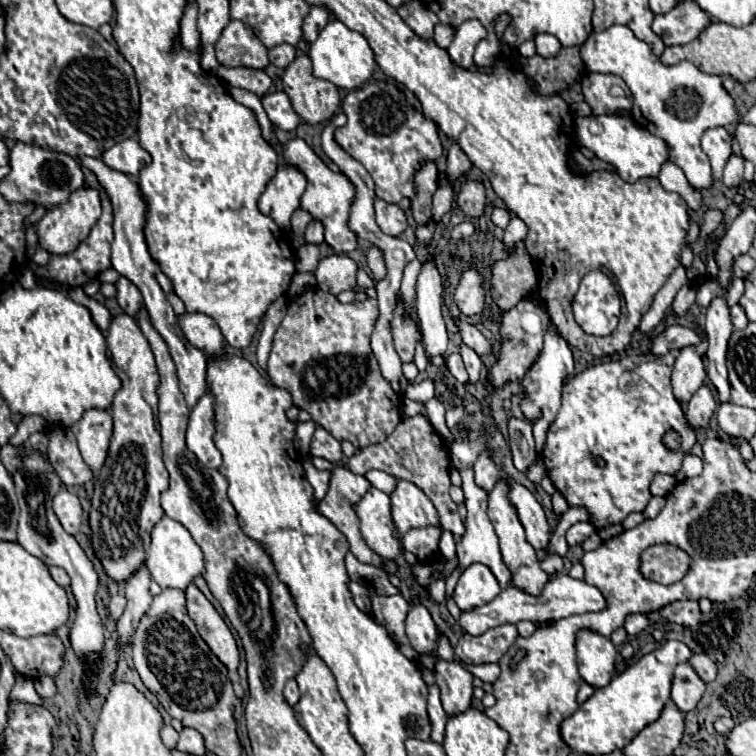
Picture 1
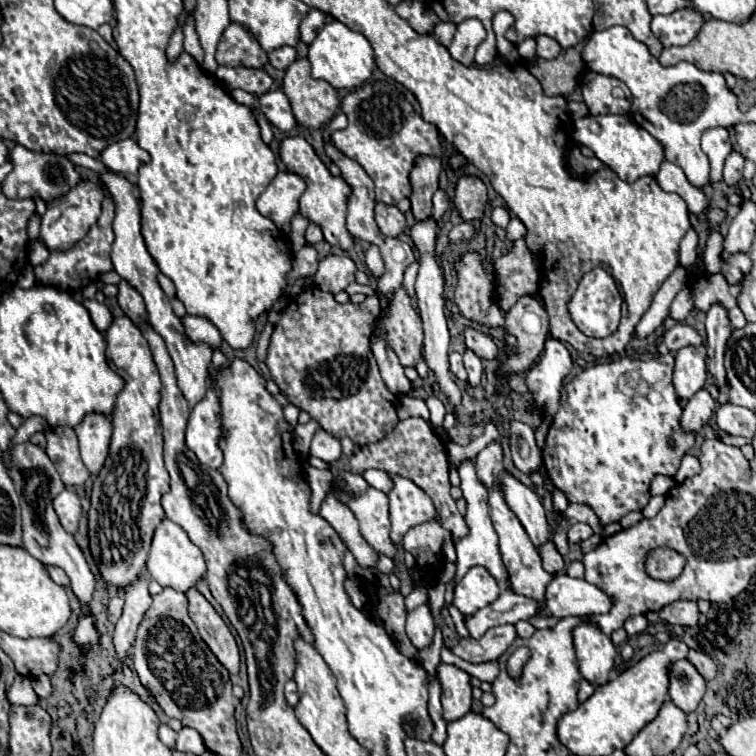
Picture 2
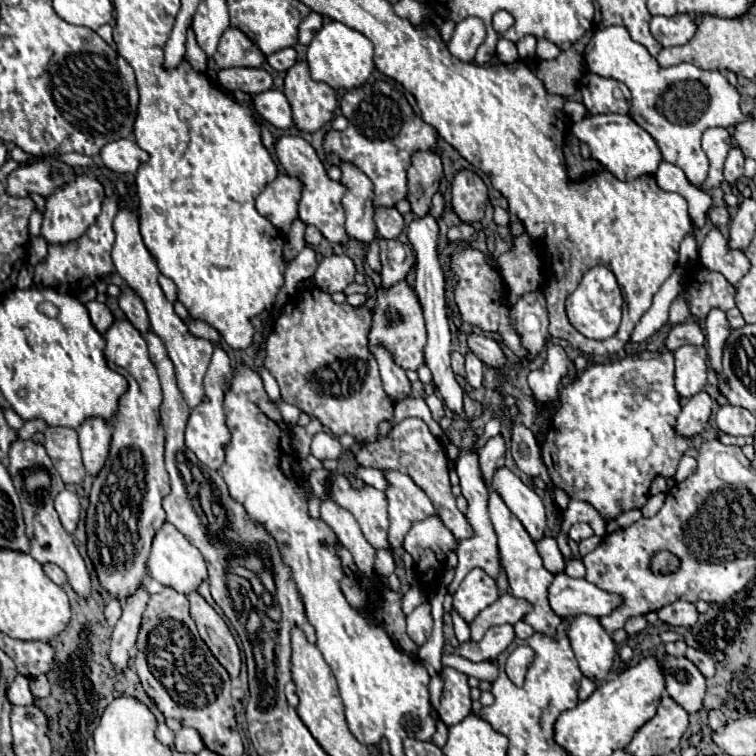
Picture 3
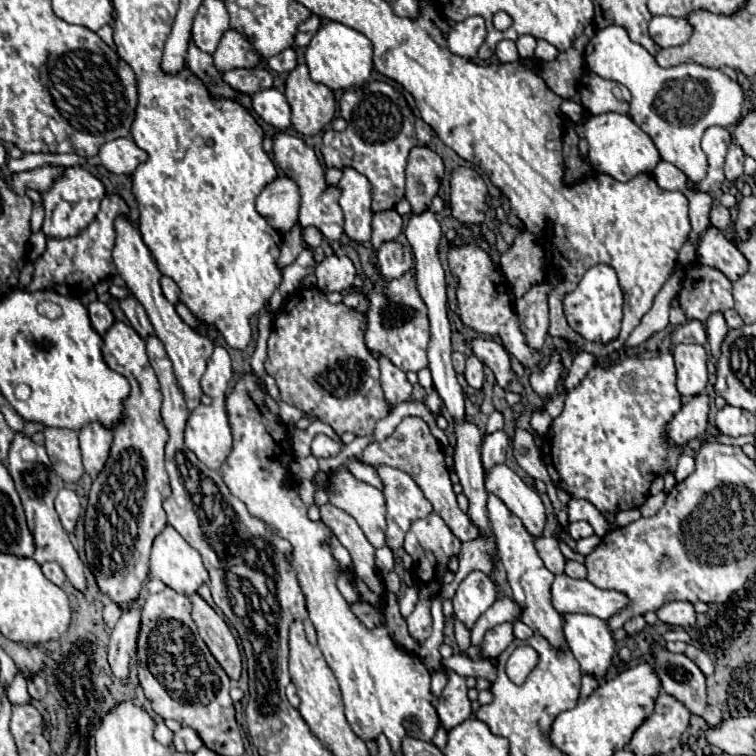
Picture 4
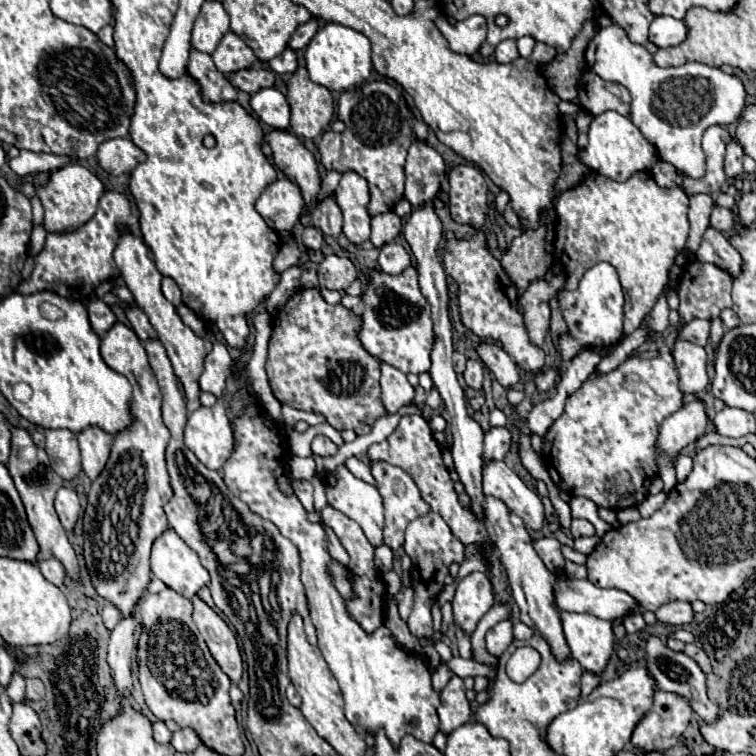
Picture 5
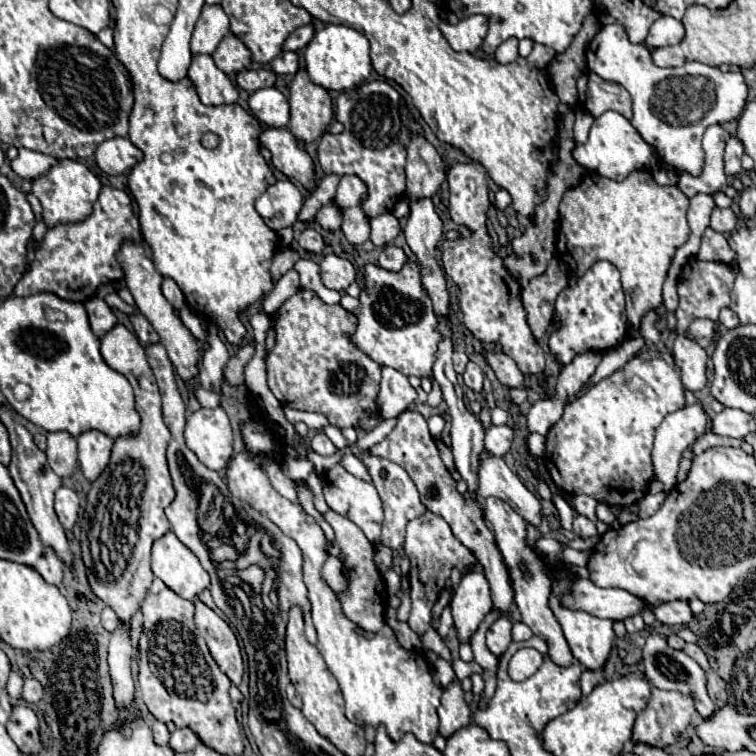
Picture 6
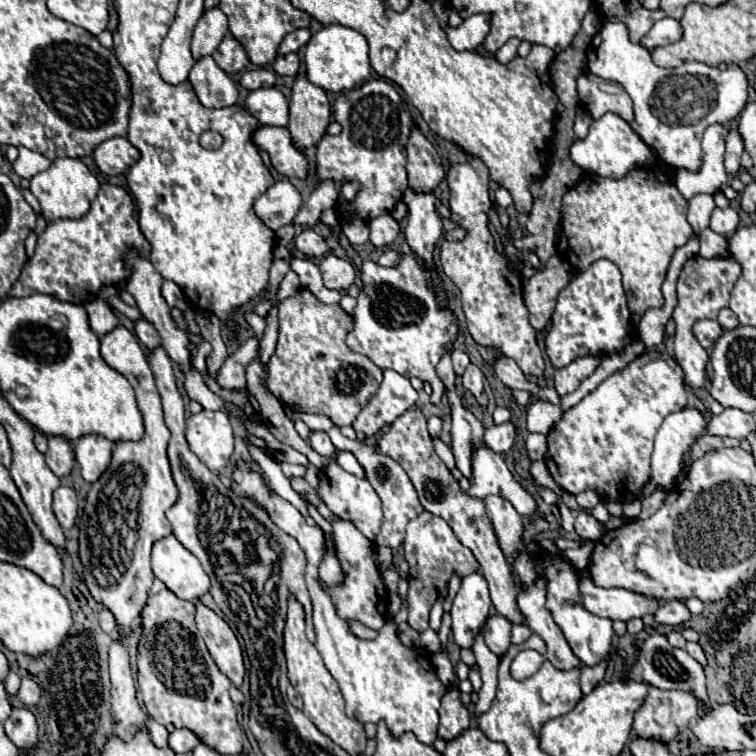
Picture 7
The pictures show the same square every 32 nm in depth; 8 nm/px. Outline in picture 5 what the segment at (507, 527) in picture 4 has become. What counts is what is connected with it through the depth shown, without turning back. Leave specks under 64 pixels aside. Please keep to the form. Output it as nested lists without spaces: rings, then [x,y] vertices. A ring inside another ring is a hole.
[[[488,496],[484,500],[484,518],[490,524],[494,546],[500,552],[500,562],[506,568],[508,582],[510,582],[510,588],[512,588],[512,598],[514,598],[516,606],[520,608],[520,620],[526,626],[530,626],[534,634],[540,634],[548,642],[548,646],[552,650],[552,656],[558,662],[568,660],[570,658],[570,648],[566,644],[560,618],[558,618],[558,614],[552,606],[552,598],[554,598],[552,586],[554,586],[556,574],[552,574],[544,566],[544,562],[540,560],[540,556],[536,554],[524,520],[520,520],[520,516],[516,516],[502,500],[496,500],[494,496]]]

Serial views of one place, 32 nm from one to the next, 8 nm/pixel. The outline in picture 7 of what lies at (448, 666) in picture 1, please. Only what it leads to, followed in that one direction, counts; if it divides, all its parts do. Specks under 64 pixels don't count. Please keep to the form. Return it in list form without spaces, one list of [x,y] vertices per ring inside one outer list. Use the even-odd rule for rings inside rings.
[[[446,692],[442,698],[442,706],[438,710],[440,726],[438,738],[450,742],[470,728],[470,714],[460,702],[460,692]]]

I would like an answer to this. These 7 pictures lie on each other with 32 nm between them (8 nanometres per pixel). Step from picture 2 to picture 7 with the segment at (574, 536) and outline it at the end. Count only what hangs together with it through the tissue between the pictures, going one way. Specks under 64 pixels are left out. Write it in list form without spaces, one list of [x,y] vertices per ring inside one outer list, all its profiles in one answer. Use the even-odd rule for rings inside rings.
[[[578,512],[576,516],[576,524],[574,524],[574,530],[580,538],[584,540],[600,540],[602,538],[602,524],[588,512]]]

